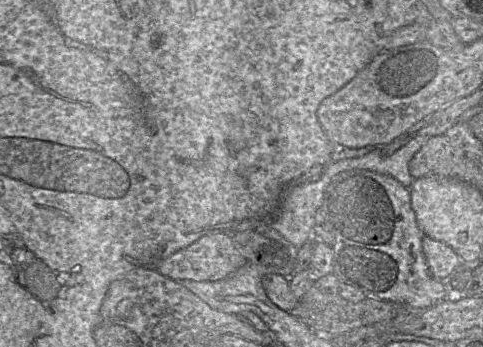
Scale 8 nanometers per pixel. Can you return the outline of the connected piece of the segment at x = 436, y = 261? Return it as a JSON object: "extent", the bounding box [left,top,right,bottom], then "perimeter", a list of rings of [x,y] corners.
{"extent":[422,235,463,281],"perimeter":[[[425,235],[422,249],[431,274],[439,280],[446,281],[453,270],[463,263],[450,246]]]}

